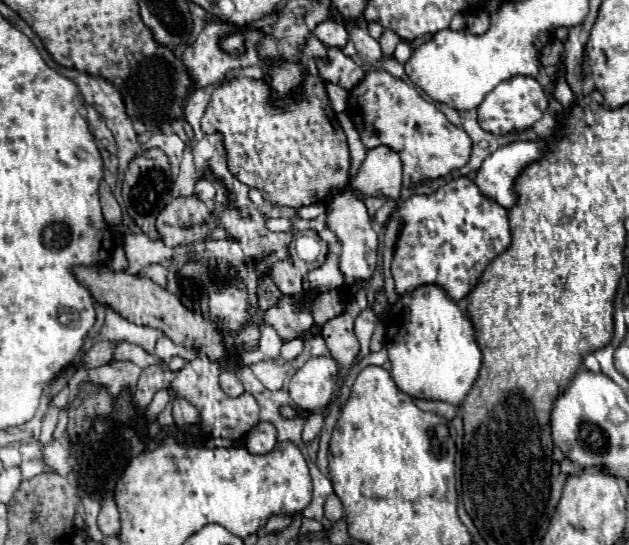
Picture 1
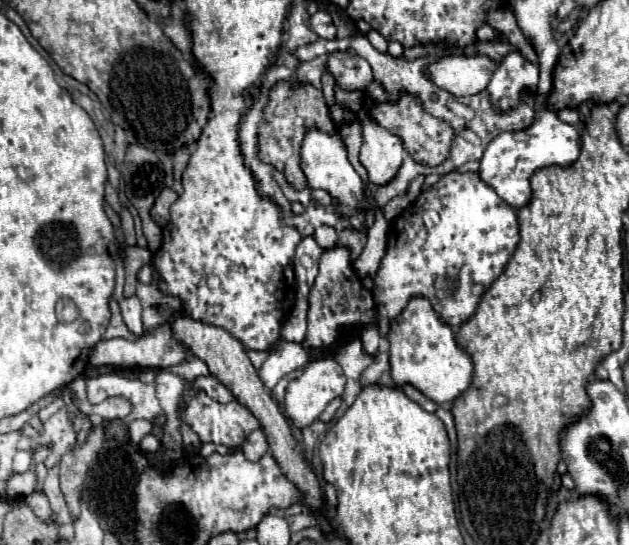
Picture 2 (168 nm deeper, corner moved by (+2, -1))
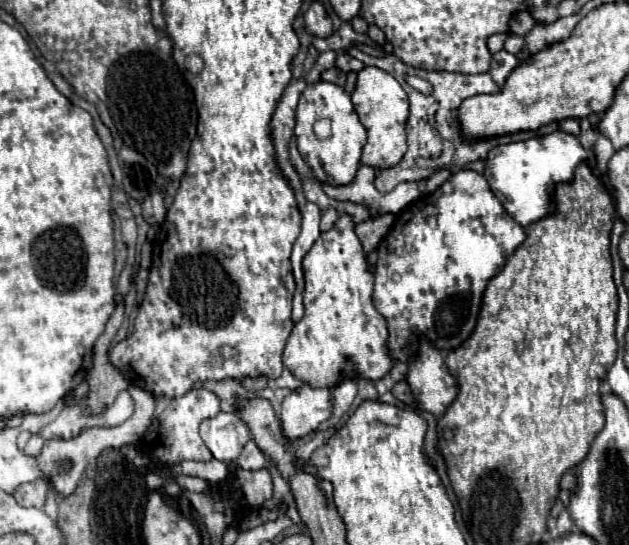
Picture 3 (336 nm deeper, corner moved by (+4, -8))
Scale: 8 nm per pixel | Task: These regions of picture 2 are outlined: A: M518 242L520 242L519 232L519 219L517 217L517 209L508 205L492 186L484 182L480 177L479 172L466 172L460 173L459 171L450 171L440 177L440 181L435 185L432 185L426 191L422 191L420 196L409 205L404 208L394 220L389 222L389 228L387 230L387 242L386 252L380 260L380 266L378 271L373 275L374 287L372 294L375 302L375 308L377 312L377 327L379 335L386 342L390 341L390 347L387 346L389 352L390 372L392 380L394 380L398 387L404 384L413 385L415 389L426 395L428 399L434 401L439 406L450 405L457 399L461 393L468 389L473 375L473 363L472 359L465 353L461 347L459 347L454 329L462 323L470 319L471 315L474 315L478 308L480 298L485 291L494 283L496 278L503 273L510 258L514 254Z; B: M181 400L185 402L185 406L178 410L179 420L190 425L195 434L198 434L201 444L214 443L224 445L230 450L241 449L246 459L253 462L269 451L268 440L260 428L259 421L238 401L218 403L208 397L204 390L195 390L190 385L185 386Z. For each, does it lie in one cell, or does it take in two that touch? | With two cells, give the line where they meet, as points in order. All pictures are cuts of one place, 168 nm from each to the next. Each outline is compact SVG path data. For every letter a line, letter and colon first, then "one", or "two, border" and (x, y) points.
A: two, border (453, 329), (439, 318), (423, 296), (418, 295), (414, 296), (389, 324), (385, 339)
B: two, border (259, 428), (252, 430), (247, 435), (240, 448)

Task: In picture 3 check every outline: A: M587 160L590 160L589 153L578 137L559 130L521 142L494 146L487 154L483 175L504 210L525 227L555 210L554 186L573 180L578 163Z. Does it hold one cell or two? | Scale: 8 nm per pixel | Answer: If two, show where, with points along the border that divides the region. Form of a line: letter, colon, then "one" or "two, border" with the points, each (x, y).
A: one

